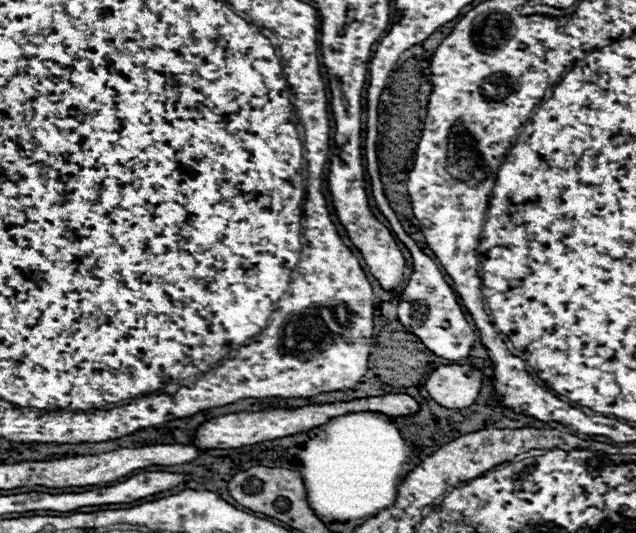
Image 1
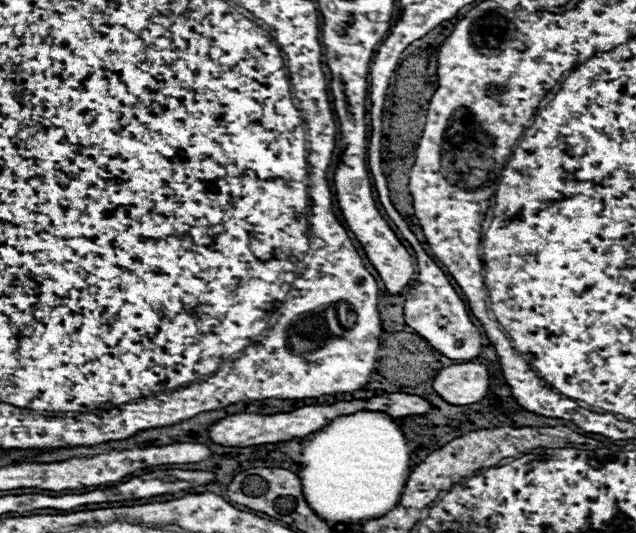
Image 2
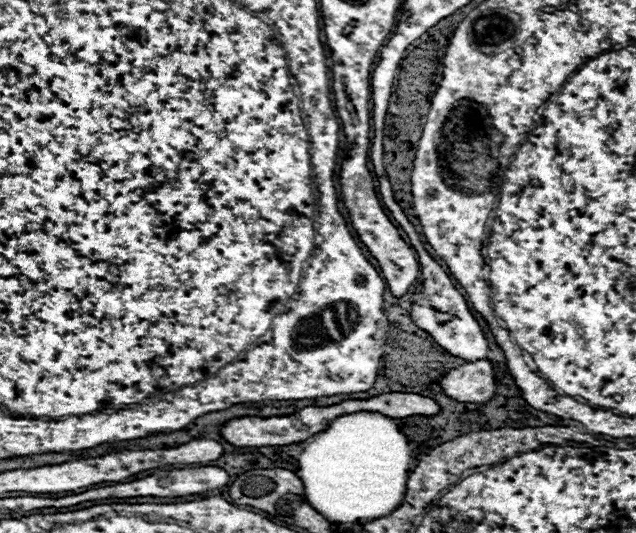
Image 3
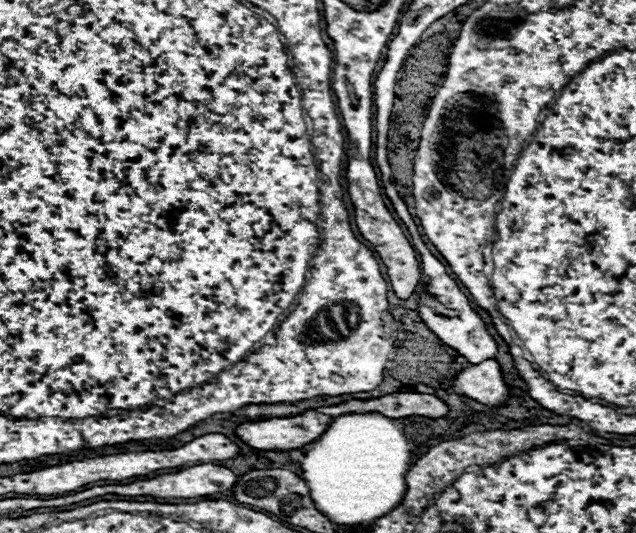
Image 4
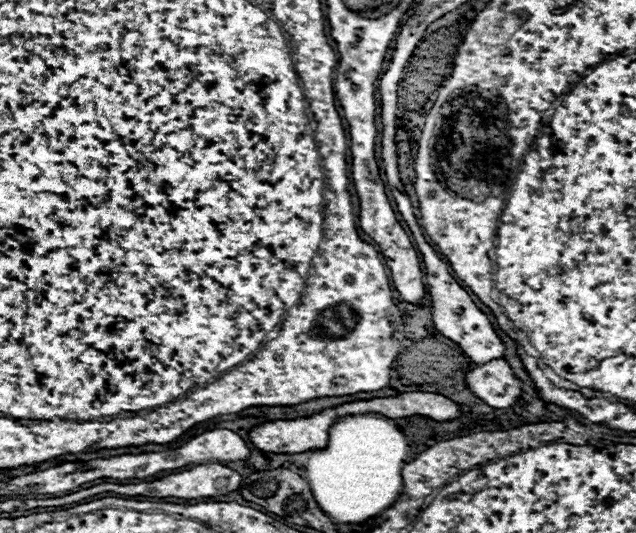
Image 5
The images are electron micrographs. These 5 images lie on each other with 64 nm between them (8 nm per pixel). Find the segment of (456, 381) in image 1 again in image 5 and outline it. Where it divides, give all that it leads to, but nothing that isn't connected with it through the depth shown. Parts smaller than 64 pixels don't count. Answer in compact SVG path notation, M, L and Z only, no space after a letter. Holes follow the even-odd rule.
M492 360L466 374L470 390L492 408L512 408L522 398L522 382L506 360Z

